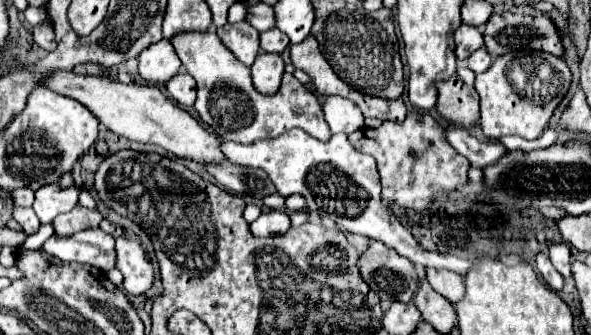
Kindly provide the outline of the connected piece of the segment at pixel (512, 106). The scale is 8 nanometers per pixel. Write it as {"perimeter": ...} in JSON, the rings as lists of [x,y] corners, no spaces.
{"perimeter":[[[518,52],[498,56],[490,70],[476,76],[484,136],[490,140],[498,140],[504,134],[518,134],[526,140],[538,138],[566,96],[570,82],[572,72],[566,62],[548,52],[532,52],[532,62],[526,62],[526,56],[520,56]]]}

